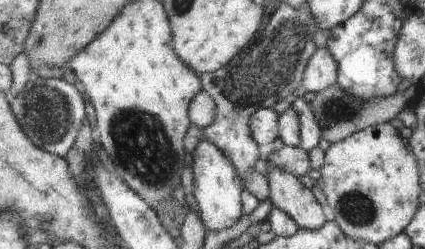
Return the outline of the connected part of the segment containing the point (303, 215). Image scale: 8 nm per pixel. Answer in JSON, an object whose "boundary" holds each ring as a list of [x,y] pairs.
{"boundary":[[[269,159],[265,162],[271,204],[288,213],[301,228],[322,228],[330,217],[325,216],[325,209],[321,208],[313,191],[305,187],[297,176],[269,164]]]}

